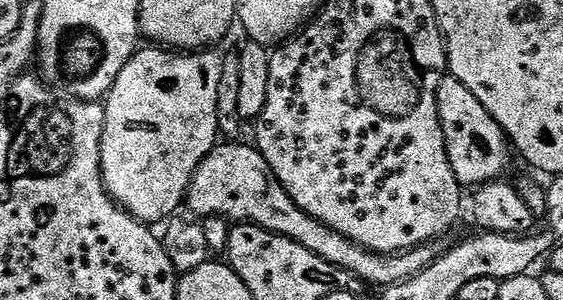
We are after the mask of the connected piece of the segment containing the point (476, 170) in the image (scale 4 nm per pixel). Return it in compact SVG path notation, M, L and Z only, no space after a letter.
M450 74L444 75L437 86L437 110L443 127L445 150L449 154L449 166L453 166L453 174L461 186L488 184L508 175L507 167L511 164L513 152L503 135L503 127L491 117L485 106L481 106L481 102L477 102L473 90L469 90L465 82Z

